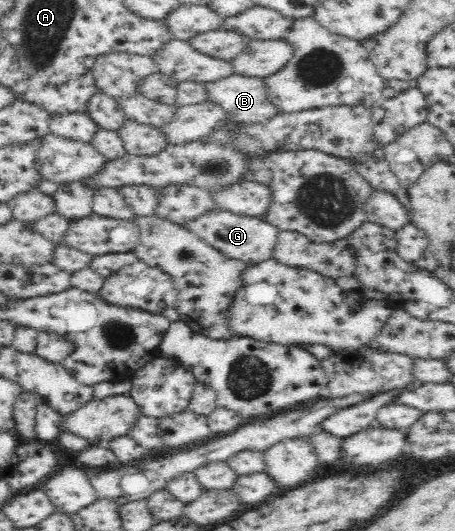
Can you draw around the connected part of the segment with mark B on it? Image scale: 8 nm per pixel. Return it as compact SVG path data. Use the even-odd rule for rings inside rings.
M234 73L204 85L207 100L220 107L232 123L266 122L280 113L269 101L262 78Z

